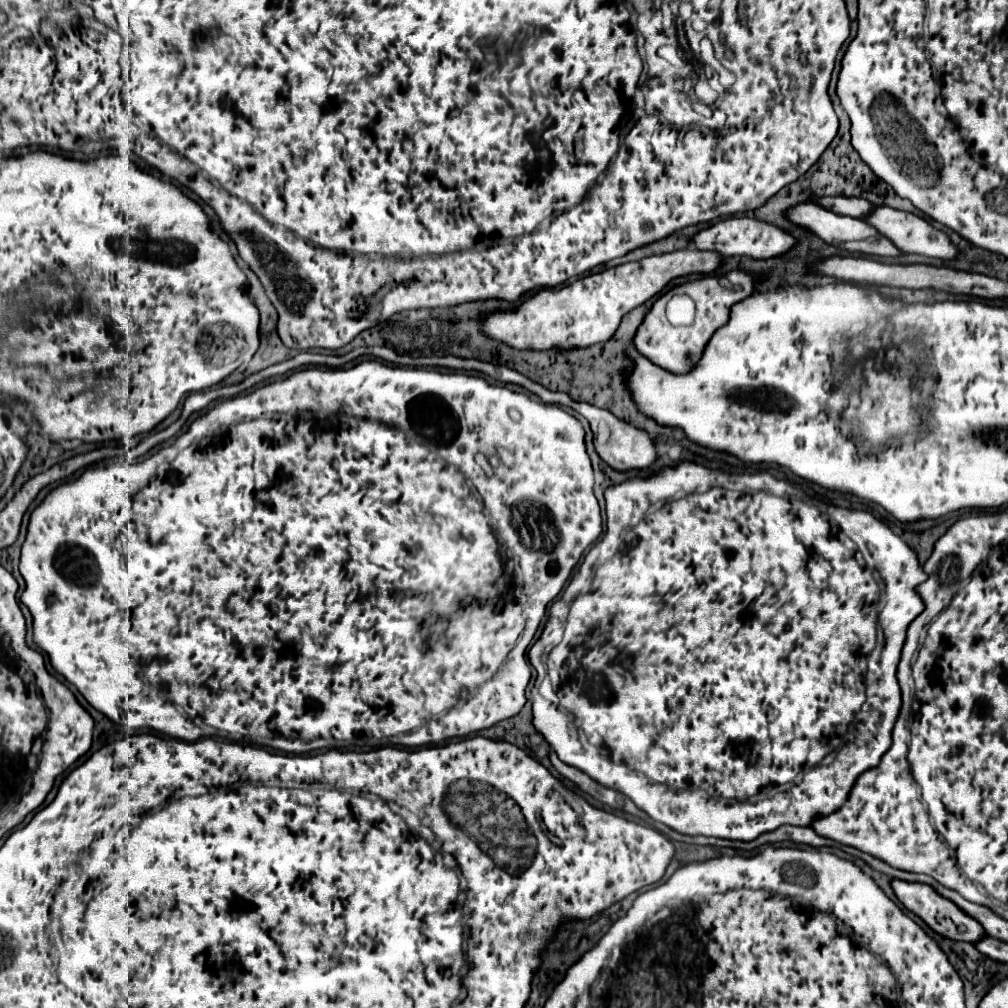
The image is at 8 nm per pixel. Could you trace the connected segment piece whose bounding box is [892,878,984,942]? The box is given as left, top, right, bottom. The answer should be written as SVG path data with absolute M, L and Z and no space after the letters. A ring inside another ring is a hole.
M894 878L892 880L892 888L896 892L896 898L914 914L918 914L934 932L938 932L940 936L952 938L952 940L966 940L966 942L976 942L980 940L980 936L984 936L984 928L970 918L966 912L962 912L954 902L950 902L948 898L940 896L932 886L928 884L918 884L918 882L904 882Z

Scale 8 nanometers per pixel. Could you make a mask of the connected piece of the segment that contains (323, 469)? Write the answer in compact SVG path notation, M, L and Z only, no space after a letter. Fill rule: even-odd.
M364 360L352 368L346 368L346 370L314 366L306 368L306 370L292 372L290 376L270 382L262 388L256 388L254 392L250 392L246 396L238 396L232 400L224 400L222 404L216 404L212 410L198 416L190 424L190 428L182 436L178 436L170 446L154 452L152 456L144 458L142 462L140 460L114 462L110 466L88 468L78 480L60 484L58 488L54 488L30 516L28 536L22 546L22 558L20 558L20 572L26 580L26 590L22 592L20 600L22 600L22 604L28 606L32 618L34 618L34 626L32 626L34 628L32 630L34 644L50 656L52 668L60 676L64 676L70 684L74 684L76 690L88 700L90 706L94 706L98 712L106 714L110 720L122 722L128 728L134 728L134 730L150 728L150 730L162 732L170 738L184 740L184 742L196 742L202 736L204 738L216 736L216 730L218 730L218 732L228 732L228 734L252 740L252 744L256 744L256 746L270 746L270 748L290 752L290 754L304 754L304 752L318 750L324 746L336 748L342 744L352 744L352 748L370 748L370 750L382 748L384 744L402 744L402 746L412 746L412 748L440 744L440 742L446 742L448 738L464 738L464 736L474 734L478 730L490 728L500 720L512 718L526 704L525 690L532 672L531 664L529 662L527 664L526 661L527 647L546 616L548 604L560 594L560 590L564 588L572 570L576 568L578 560L582 558L584 550L602 532L600 508L598 508L598 500L594 496L592 486L594 486L594 472L592 472L592 464L590 464L590 458L588 458L586 446L584 446L584 428L572 414L568 414L560 406L530 400L526 394L518 394L506 386L490 386L484 378L470 376L470 374L461 371L440 371L432 367L392 366L392 364L384 364L378 360ZM500 448L508 448L508 452L512 452L514 466L508 468L504 462L500 462L498 466L492 466L492 474L486 474L482 468L478 468L478 464L474 460L476 454L484 454L486 458L492 458L492 456L496 456L496 452ZM56 566L66 566L66 576L60 576L60 572L56 572ZM434 716L436 716L436 726L424 726Z

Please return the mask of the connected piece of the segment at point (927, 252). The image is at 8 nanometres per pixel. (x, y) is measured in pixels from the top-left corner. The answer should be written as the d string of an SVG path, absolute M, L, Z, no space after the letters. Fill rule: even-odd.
M876 206L872 208L866 216L862 216L862 220L866 224L870 224L872 228L876 228L884 238L888 236L888 240L892 240L892 244L896 244L896 248L900 252L908 252L908 254L924 254L924 256L934 256L934 258L942 258L942 260L952 260L956 258L956 248L952 246L950 238L932 228L926 220L922 220L916 214L904 212L904 210L896 210L896 208L888 208L888 206Z

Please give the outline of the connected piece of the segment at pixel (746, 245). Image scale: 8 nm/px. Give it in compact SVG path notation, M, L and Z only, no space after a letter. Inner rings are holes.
M726 218L720 220L716 224L712 224L710 228L700 230L692 240L690 246L696 250L710 250L710 252L718 252L720 256L750 256L750 258L772 258L772 256L780 256L784 252L788 252L794 244L794 238L790 234L786 234L784 230L756 220L756 218Z

